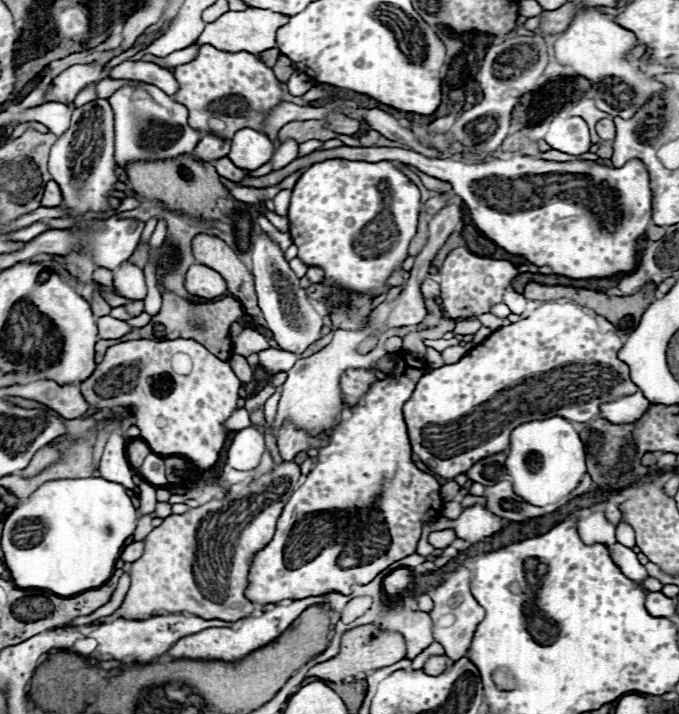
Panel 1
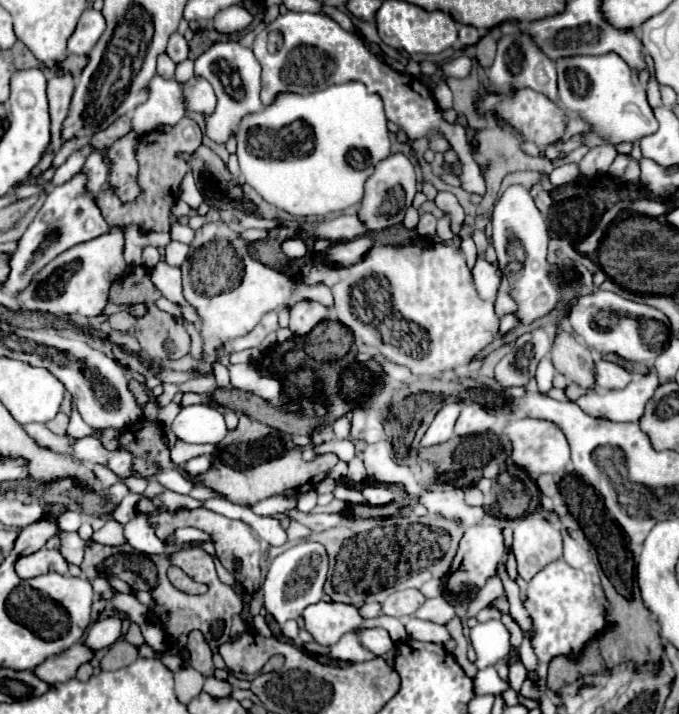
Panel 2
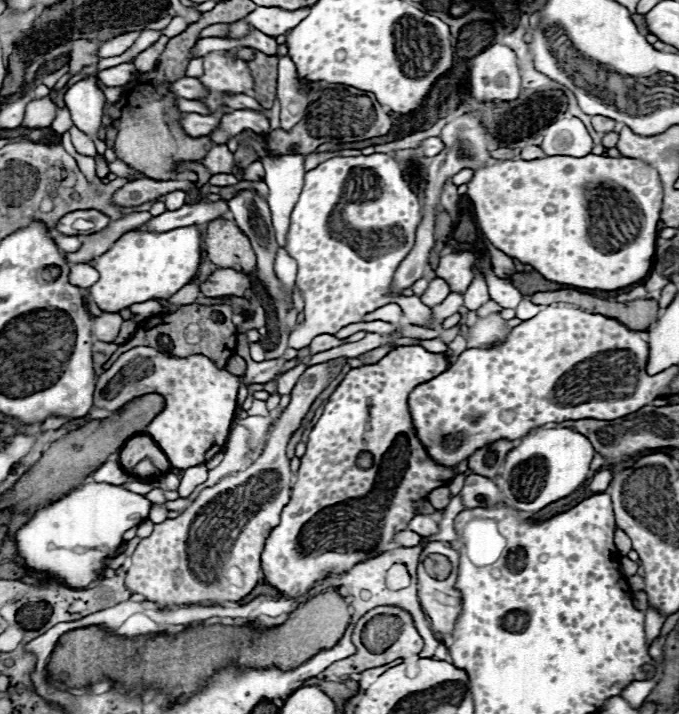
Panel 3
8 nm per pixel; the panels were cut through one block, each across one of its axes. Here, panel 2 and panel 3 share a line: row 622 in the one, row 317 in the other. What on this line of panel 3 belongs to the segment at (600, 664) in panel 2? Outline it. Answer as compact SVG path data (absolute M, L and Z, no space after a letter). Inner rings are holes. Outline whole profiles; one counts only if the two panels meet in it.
M554 290L554 292L536 292L530 296L534 304L554 304L554 302L570 302L578 304L584 310L590 310L594 314L602 314L608 318L616 318L618 322L626 324L630 330L648 330L652 322L658 320L658 302L656 300L634 300L626 304L618 302L606 302L600 298L594 298L590 294L582 294L578 290Z

